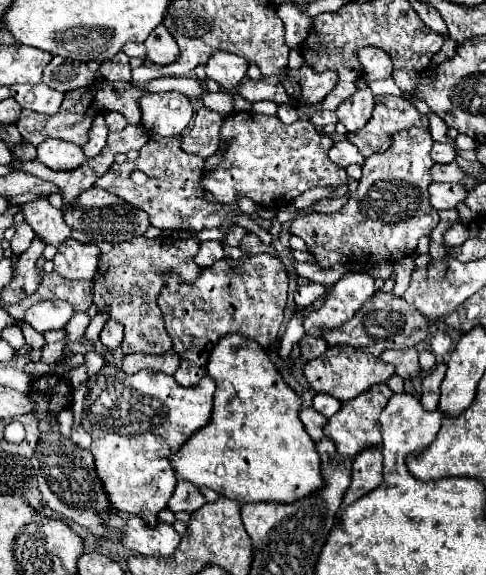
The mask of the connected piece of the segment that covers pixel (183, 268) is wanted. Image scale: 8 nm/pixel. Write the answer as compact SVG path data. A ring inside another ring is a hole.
M138 236L128 242L116 242L108 254L100 254L100 268L98 268L98 274L94 276L94 304L100 310L104 306L110 306L110 318L124 324L124 340L120 344L124 354L132 354L132 352L164 354L172 348L172 340L166 334L162 312L156 304L156 298L162 292L166 274L178 274L182 282L194 282L194 278L202 274L202 268L194 262L196 252L198 252L198 242L194 238L182 240L182 238L172 238L172 236L160 236L156 240L154 238L150 240L150 238Z

